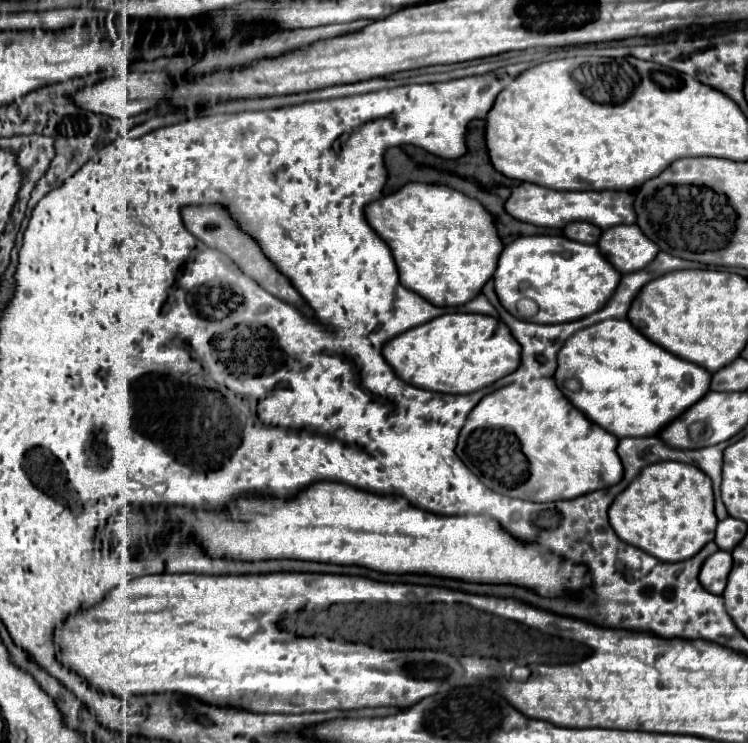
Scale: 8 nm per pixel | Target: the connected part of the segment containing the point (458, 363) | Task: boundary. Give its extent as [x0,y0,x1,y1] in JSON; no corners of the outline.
[382,314,520,394]

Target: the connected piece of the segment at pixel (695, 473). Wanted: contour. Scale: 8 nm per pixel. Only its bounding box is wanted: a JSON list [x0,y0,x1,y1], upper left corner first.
[610,462,716,562]

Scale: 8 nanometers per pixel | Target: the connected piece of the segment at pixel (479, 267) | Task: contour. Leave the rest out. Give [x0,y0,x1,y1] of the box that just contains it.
[364,182,502,306]

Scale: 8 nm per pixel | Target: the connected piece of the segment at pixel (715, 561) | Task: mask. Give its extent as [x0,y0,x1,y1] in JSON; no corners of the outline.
[700,550,732,594]

